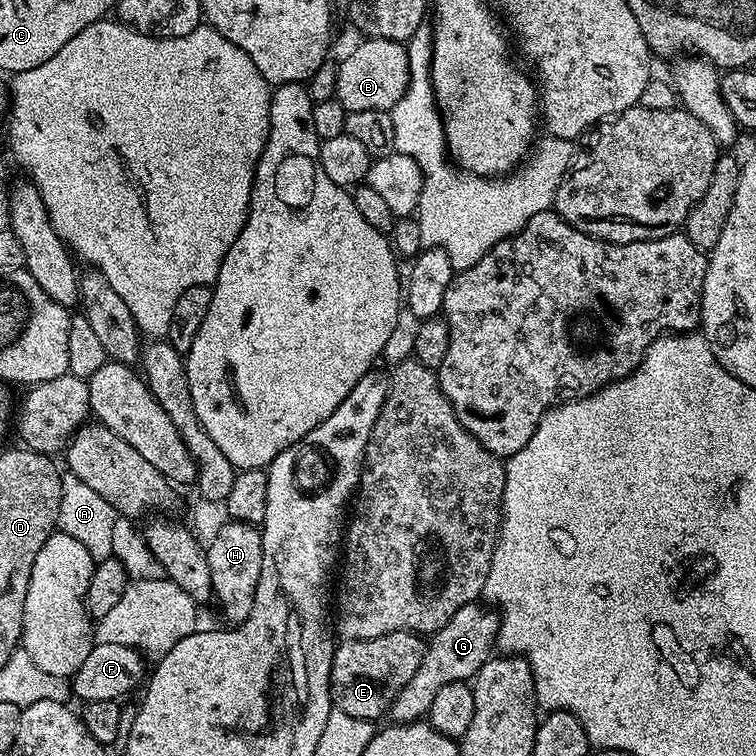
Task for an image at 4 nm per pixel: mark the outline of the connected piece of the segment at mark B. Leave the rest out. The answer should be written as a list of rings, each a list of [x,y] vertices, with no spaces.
[[[364,38],[361,41],[344,61],[339,61],[336,69],[338,86],[335,99],[349,113],[354,110],[387,112],[396,105],[398,98],[402,98],[402,94],[406,94],[406,86],[410,82],[408,49],[398,40]]]

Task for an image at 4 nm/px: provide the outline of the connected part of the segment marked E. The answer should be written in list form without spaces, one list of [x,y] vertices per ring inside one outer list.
[[[391,632],[378,638],[337,643],[330,670],[334,707],[350,714],[350,718],[379,721],[379,716],[391,709],[402,686],[406,686],[406,682],[418,674],[418,666],[422,666],[425,651],[425,637],[414,632]]]

